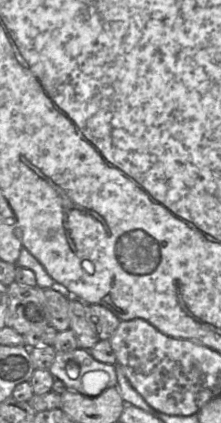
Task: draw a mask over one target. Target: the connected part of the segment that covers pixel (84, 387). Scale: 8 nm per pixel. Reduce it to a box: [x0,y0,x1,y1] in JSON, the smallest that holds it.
[48,349,117,397]

